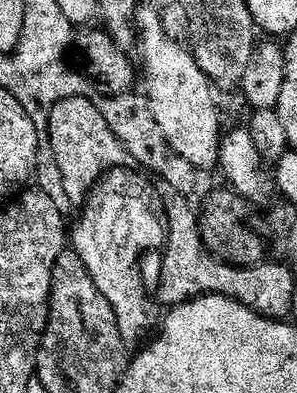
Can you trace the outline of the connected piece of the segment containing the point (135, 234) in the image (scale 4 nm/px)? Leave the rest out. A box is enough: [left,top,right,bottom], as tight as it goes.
[68,165,168,347]

